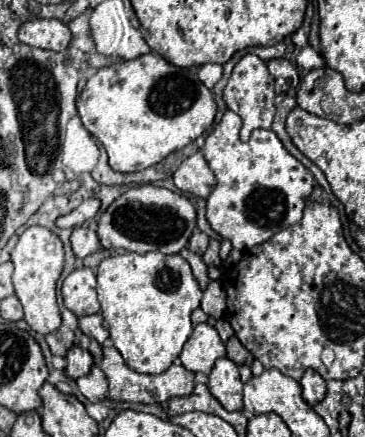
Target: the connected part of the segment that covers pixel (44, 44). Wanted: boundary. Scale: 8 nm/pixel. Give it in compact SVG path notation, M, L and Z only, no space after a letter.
M31 19L19 27L19 41L39 49L65 51L71 41L71 31L59 19Z

